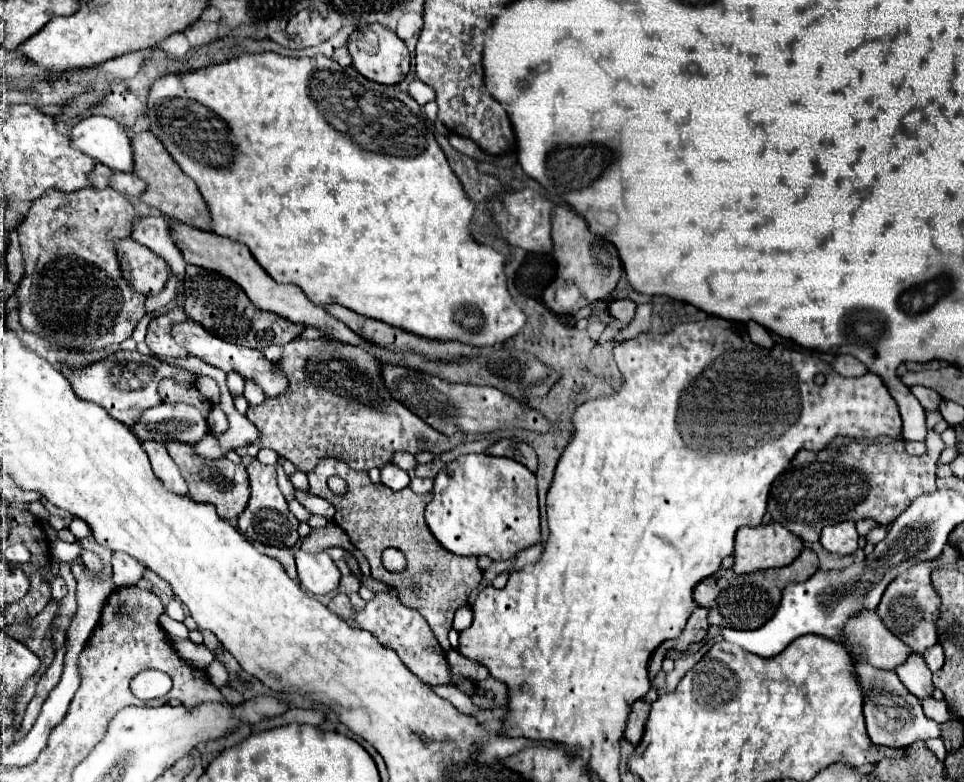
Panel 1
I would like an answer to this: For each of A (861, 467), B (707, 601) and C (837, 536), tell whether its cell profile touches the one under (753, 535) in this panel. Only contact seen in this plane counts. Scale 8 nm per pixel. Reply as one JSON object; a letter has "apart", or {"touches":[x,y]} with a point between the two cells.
{"A":{"touches":[787,530]},"B":{"touches":[768,569]},"C":"apart"}

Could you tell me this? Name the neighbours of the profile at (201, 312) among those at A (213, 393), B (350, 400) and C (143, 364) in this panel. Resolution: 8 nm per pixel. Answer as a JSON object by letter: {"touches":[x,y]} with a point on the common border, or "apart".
{"A":"apart","B":{"touches":[289,341]},"C":"apart"}

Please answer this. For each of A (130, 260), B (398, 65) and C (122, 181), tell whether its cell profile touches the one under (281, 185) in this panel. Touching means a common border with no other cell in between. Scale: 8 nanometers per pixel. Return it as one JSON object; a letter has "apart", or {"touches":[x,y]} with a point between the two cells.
{"A":"apart","B":{"touches":[369,78]},"C":"apart"}

